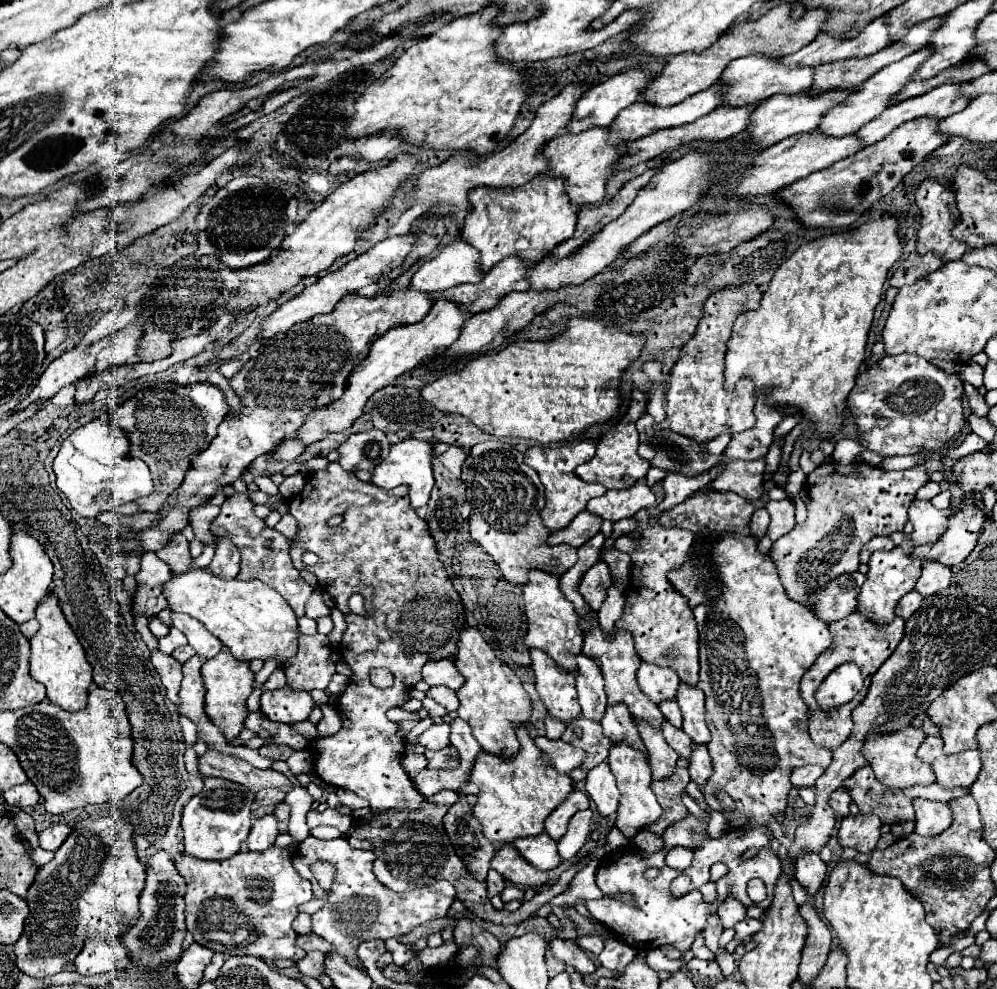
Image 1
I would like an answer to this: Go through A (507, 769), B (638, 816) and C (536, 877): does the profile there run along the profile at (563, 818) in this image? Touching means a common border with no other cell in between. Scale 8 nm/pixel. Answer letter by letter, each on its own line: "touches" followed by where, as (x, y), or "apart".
A: touches (555, 808)
B: apart
C: apart

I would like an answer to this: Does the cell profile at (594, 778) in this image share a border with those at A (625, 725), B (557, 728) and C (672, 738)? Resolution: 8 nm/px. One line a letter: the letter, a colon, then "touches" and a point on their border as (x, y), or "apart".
A: apart
B: apart
C: apart

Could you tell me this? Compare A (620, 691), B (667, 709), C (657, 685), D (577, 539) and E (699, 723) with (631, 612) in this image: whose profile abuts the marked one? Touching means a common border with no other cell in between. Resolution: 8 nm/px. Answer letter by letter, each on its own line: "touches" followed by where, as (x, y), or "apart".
A: touches (633, 642)
B: apart
C: touches (663, 667)
D: apart
E: touches (688, 684)

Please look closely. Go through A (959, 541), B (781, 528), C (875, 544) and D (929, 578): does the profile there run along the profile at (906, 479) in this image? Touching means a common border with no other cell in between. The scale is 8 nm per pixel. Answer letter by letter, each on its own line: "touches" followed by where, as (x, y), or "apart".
A: apart
B: touches (785, 534)
C: touches (867, 542)
D: apart

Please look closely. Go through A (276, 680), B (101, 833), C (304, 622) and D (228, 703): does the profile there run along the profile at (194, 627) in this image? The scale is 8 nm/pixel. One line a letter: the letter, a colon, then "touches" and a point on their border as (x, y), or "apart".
A: apart
B: apart
C: apart
D: touches (214, 655)

